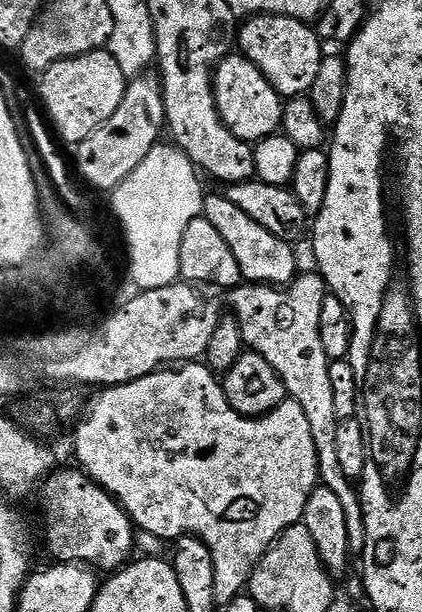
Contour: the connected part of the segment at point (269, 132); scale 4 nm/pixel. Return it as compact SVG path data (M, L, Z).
M231 55L218 66L214 74L214 98L223 123L240 140L257 143L279 132L284 108L283 98L246 56Z

